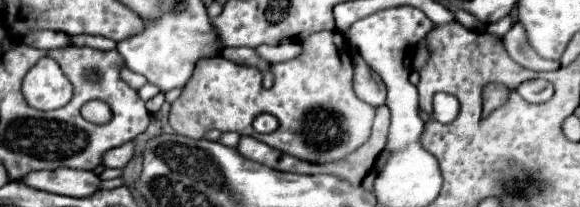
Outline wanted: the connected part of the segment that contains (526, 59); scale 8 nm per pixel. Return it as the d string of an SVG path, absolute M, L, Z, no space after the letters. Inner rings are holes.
M515 22L515 26L503 36L503 42L505 42L505 48L509 52L509 56L519 62L521 66L529 68L537 72L541 71L554 71L560 67L560 62L555 60L549 60L541 58L529 44L527 40L527 32L523 28L521 22Z

